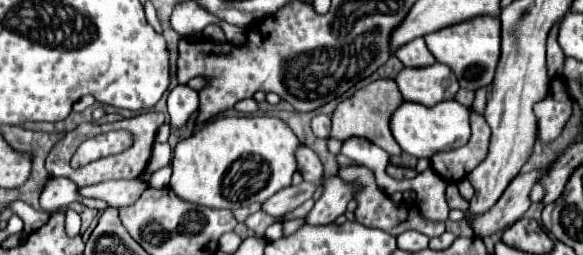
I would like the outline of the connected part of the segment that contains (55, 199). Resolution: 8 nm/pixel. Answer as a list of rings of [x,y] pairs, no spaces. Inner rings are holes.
[[[64,177],[48,179],[48,183],[42,191],[42,197],[40,197],[40,205],[48,215],[52,215],[54,211],[58,211],[74,201],[80,205],[86,205],[90,209],[96,209],[96,211],[104,211],[108,207],[108,203],[104,203],[104,201],[82,197],[76,189],[76,183],[72,183],[70,179],[64,179]]]

